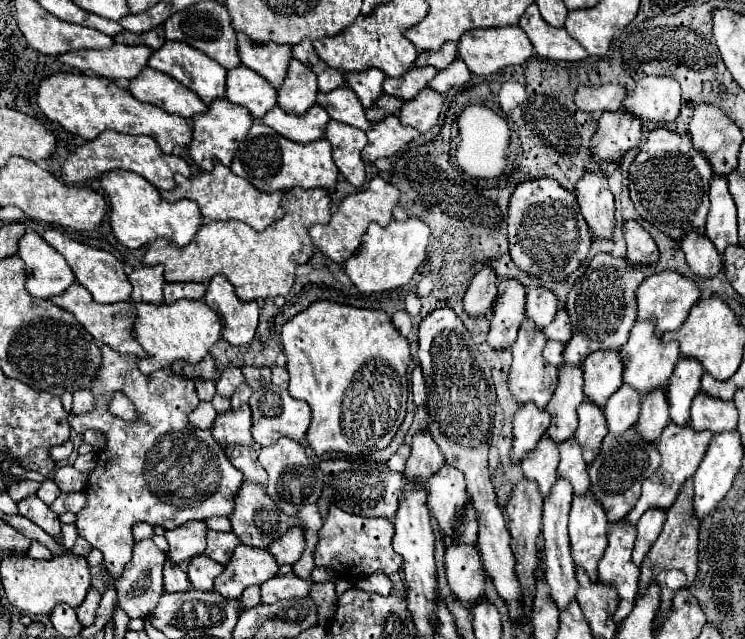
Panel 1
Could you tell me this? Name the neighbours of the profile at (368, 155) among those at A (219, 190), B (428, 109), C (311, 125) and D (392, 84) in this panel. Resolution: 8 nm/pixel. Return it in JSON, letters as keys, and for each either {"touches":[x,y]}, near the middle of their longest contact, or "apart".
{"A":"apart","B":{"touches":[407,125]},"C":"apart","D":"apart"}

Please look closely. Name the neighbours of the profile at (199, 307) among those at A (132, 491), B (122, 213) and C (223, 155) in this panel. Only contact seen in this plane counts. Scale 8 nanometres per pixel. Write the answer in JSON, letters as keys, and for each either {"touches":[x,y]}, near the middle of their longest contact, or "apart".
{"A":{"touches":[149,373]},"B":"apart","C":"apart"}

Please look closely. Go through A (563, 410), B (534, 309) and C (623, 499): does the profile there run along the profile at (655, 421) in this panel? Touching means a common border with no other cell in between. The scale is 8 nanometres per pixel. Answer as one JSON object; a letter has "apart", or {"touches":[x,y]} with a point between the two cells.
{"A":"apart","B":"apart","C":{"touches":[644,437]}}

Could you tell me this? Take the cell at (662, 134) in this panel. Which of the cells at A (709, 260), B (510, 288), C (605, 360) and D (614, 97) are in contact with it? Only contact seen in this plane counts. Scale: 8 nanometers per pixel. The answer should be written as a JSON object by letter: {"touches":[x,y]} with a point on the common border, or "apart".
{"A":{"touches":[690,232]},"B":"apart","C":"apart","D":"apart"}

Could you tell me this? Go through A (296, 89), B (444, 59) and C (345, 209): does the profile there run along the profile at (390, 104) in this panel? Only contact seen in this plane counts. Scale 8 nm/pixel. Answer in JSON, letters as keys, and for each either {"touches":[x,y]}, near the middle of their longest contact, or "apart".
{"A":"apart","B":"apart","C":"apart"}

